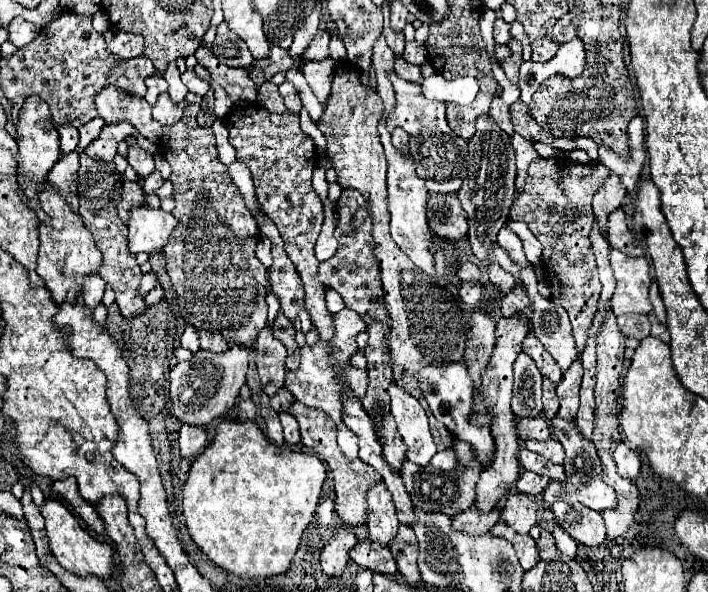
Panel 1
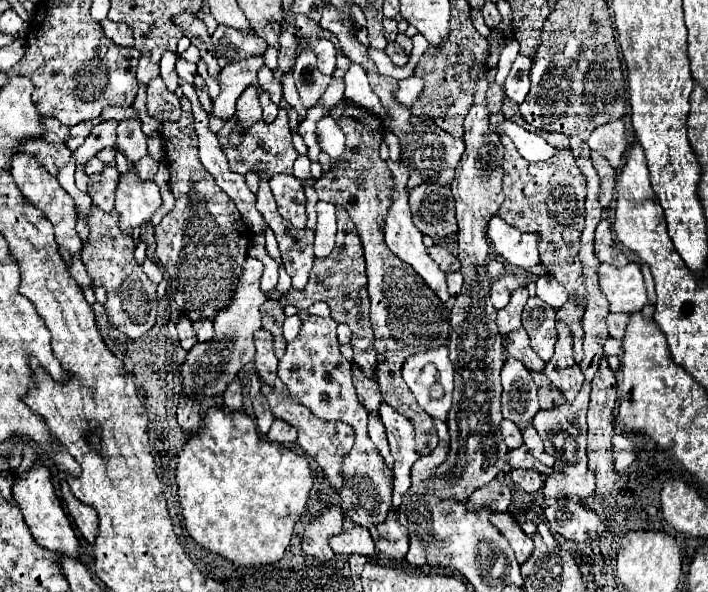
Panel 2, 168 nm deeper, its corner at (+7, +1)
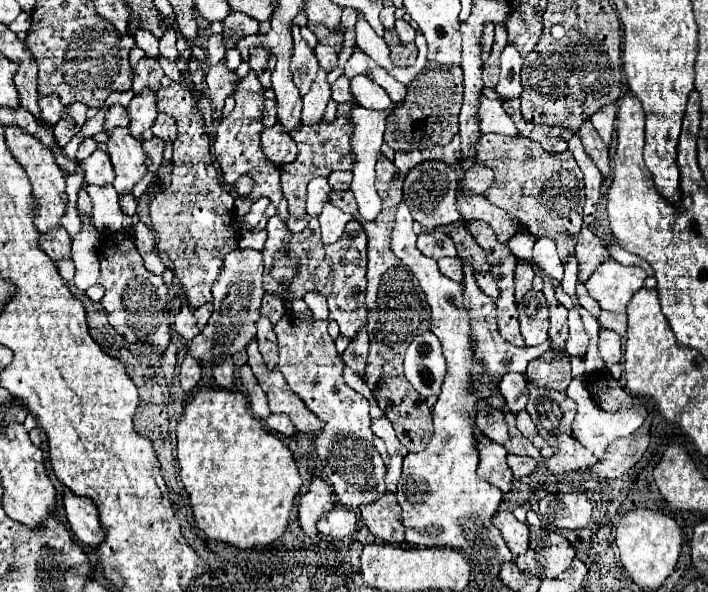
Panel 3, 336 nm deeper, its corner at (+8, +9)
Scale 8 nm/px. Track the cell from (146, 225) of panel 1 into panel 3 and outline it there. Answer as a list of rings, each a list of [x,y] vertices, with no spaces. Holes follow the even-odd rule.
[[[111,128],[107,130],[107,136],[107,154],[111,156],[117,174],[113,186],[121,194],[123,190],[131,190],[147,172],[147,154],[141,148],[141,140],[133,138],[129,128]]]

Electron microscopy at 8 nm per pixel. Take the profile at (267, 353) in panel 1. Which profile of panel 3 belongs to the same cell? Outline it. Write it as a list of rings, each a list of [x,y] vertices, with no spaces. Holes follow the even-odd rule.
[[[261,316],[257,320],[257,342],[259,342],[259,350],[263,354],[267,368],[273,370],[277,366],[277,354],[279,354],[277,352],[277,338],[273,332],[273,324],[265,316]]]

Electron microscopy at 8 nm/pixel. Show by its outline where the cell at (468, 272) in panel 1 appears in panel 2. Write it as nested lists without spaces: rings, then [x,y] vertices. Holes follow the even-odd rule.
[[[432,246],[430,250],[428,250],[428,254],[432,256],[432,260],[440,266],[440,270],[442,272],[458,272],[460,270],[460,264],[458,264],[458,258],[452,254],[452,252],[448,252],[448,250],[444,250],[444,248],[440,248],[440,246]]]

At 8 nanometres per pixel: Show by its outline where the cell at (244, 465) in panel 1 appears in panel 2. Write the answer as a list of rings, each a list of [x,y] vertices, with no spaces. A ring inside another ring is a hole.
[[[210,408],[204,414],[204,426],[178,452],[176,480],[184,526],[198,546],[224,556],[236,566],[264,566],[284,558],[294,524],[306,510],[314,476],[304,456],[266,440],[248,414]]]

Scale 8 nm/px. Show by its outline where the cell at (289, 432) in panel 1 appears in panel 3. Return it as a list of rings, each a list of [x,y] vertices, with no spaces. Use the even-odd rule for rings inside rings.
[[[271,414],[271,416],[267,418],[267,426],[269,426],[271,430],[283,434],[283,436],[293,436],[293,434],[295,434],[295,426],[291,424],[289,416],[285,416],[285,414]]]

